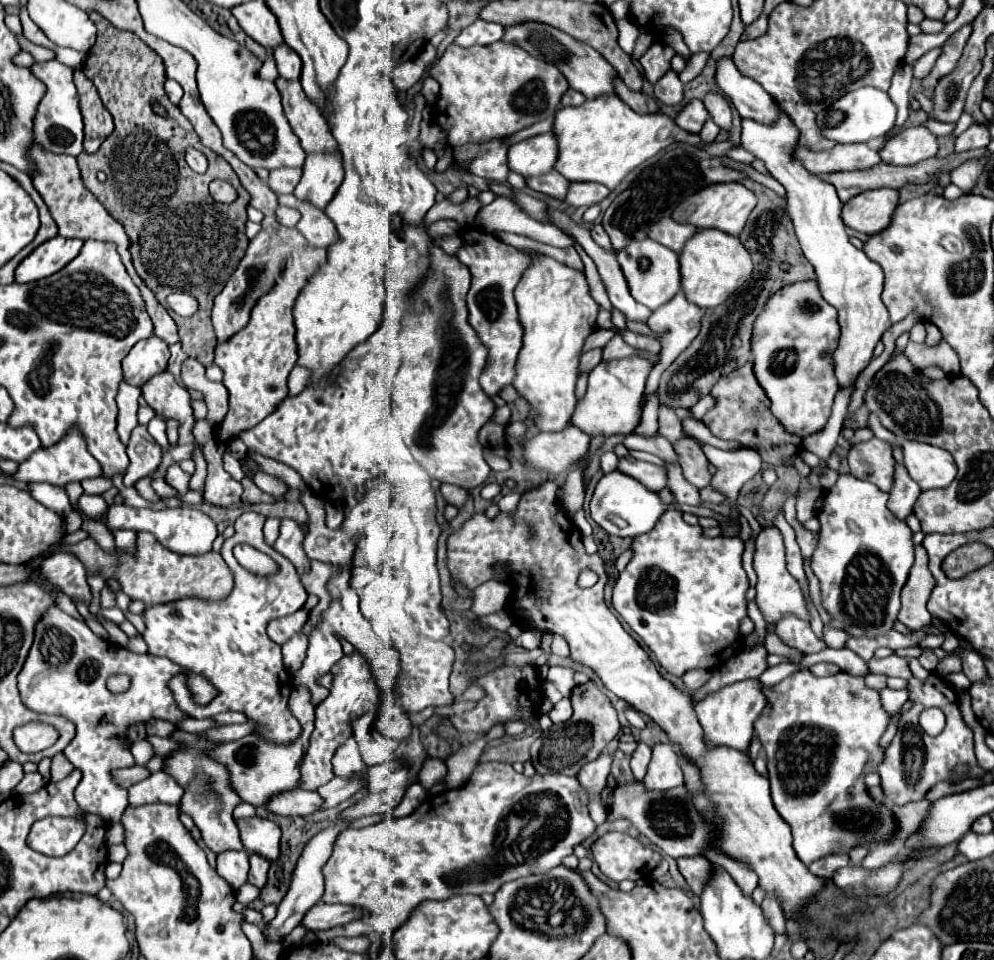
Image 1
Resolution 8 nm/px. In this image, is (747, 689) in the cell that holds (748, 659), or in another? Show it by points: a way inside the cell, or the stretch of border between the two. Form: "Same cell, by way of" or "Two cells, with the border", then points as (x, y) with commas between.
Two cells, with the border (694, 703), (697, 703), (704, 695), (717, 691), (723, 686), (728, 686), (747, 678), (759, 678)

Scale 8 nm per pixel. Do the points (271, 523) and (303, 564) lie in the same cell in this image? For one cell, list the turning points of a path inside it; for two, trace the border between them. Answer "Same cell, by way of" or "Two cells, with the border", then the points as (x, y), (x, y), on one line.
Two cells, with the border (273, 546), (280, 534), (281, 519)

